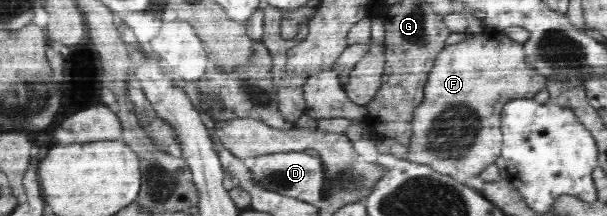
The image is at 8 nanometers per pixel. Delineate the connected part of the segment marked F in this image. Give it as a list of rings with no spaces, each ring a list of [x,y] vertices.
[[[503,35],[501,41],[479,41],[479,37],[467,37],[463,43],[446,46],[439,53],[429,73],[429,82],[425,85],[425,101],[415,109],[413,135],[407,145],[408,153],[405,159],[408,157],[409,162],[429,165],[461,183],[467,178],[469,181],[472,176],[495,163],[502,153],[502,131],[499,123],[501,105],[517,97],[534,98],[539,91],[547,87],[548,79],[529,65],[526,53],[523,44],[511,41],[507,35]]]

